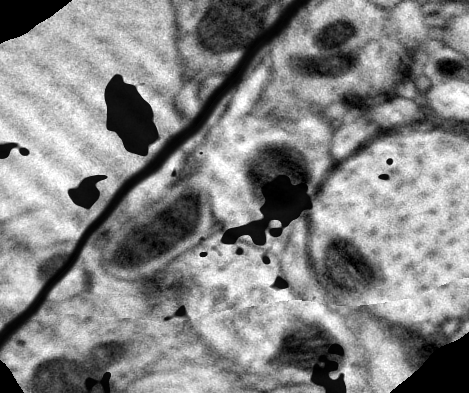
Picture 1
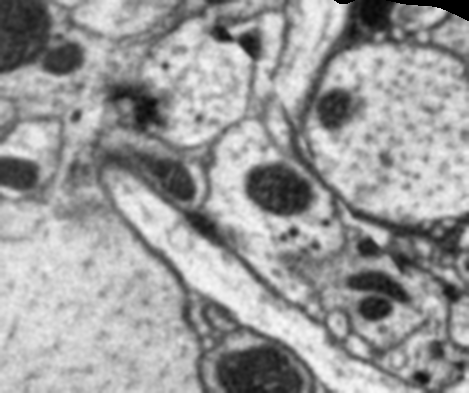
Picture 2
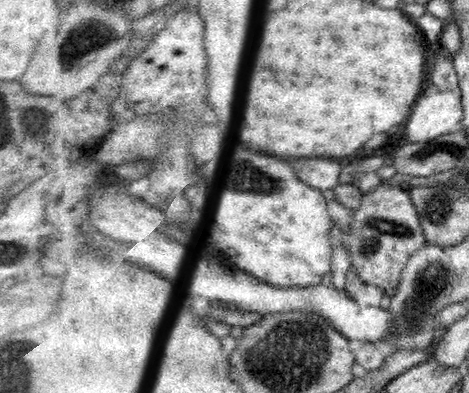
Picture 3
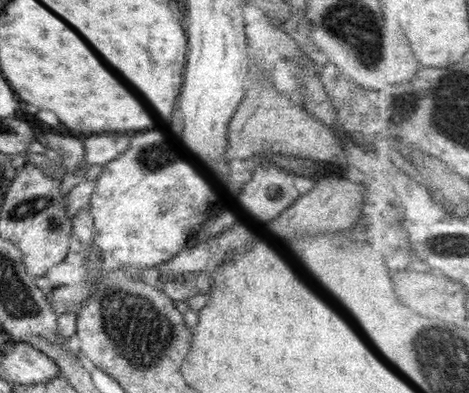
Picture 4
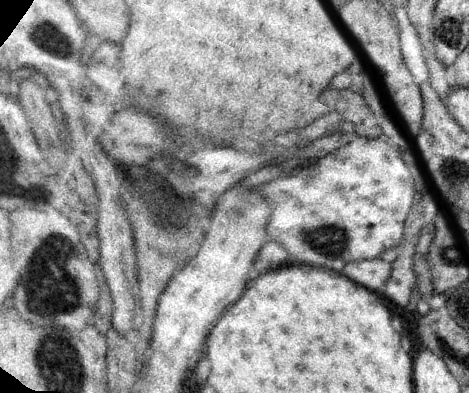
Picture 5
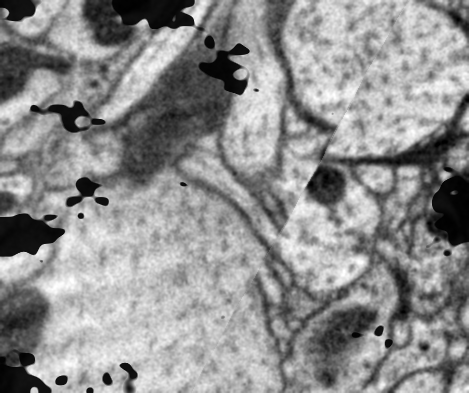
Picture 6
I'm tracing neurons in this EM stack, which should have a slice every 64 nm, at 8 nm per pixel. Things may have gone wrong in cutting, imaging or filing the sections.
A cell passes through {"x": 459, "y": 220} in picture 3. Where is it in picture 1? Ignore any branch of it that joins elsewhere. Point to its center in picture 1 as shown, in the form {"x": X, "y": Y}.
{"x": 404, "y": 23}

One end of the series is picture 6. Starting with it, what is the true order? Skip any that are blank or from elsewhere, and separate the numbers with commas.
6, 5, 4, 3, 2, 1

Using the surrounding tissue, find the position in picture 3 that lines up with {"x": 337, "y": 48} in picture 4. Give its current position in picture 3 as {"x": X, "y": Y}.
{"x": 106, "y": 58}

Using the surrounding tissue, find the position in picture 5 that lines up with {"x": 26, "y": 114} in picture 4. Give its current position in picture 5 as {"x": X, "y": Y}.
{"x": 410, "y": 340}

